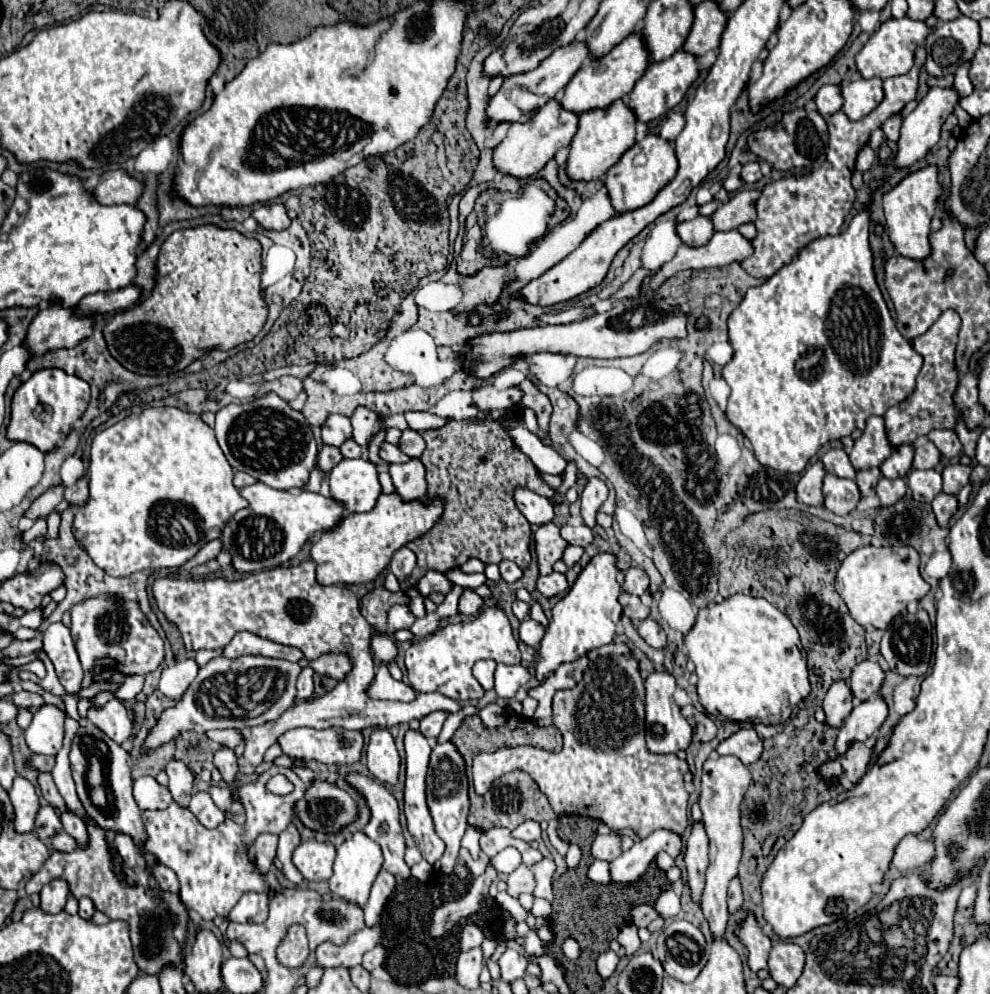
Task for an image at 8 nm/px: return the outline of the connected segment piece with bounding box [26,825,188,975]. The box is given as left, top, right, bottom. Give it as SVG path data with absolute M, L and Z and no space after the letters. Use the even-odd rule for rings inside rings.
M88 825L90 845L86 849L76 849L72 853L52 851L44 867L28 881L26 893L40 893L40 889L50 883L54 877L64 877L69 890L76 899L90 897L98 911L106 913L110 919L122 919L130 923L130 937L134 943L134 959L142 973L158 975L162 965L174 963L176 967L184 967L180 957L182 947L186 943L186 925L188 925L188 911L180 903L178 895L154 891L150 887L140 885L124 885L120 877L114 873L112 857L104 841L104 831L98 825Z

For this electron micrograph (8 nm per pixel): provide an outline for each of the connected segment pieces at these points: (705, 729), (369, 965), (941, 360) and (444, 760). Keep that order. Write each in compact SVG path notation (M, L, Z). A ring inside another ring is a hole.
M694 705L682 707L682 715L686 717L686 721L692 727L692 739L694 741L706 743L706 741L712 741L716 737L716 725L714 725L714 721L706 713L700 713Z
M376 945L374 949L370 949L370 951L364 955L362 967L364 967L366 971L374 971L376 967L382 967L382 965L384 965L384 957L386 957L384 947L382 947L382 945Z
M944 311L932 327L916 337L916 343L912 341L914 349L924 357L922 371L918 375L918 383L912 395L908 395L904 401L894 405L892 409L886 411L884 421L886 421L886 433L890 439L892 447L904 445L904 443L914 443L918 435L928 435L932 429L952 429L958 419L958 411L954 407L952 395L958 385L958 375L954 369L954 351L958 343L958 331L960 331L960 315L956 311Z
M450 741L434 745L434 749L432 749L428 779L426 779L426 797L428 797L428 809L430 809L430 815L434 821L436 835L446 845L446 851L444 851L442 859L434 865L434 869L440 873L452 873L452 867L456 863L458 849L460 849L460 839L468 827L466 817L468 817L470 801L468 801L468 779L464 773L464 759Z

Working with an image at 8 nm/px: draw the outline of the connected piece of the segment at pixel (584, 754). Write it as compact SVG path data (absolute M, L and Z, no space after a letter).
M602 657L592 661L584 671L582 681L570 691L558 691L554 695L554 725L564 735L564 749L560 753L540 751L534 747L514 747L500 749L496 753L480 753L472 763L474 791L484 795L492 781L500 775L520 769L528 771L530 777L538 783L540 791L548 797L552 809L562 815L586 815L592 819L604 821L612 831L632 829L640 839L648 837L656 829L668 829L676 835L682 835L688 825L688 791L684 791L684 773L688 771L688 763L675 754L654 754L646 749L644 743L644 679L638 671L638 661L628 657Z

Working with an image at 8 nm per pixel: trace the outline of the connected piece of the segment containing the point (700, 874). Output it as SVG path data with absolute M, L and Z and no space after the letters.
M702 823L692 825L684 861L688 869L688 887L692 891L692 899L700 901L704 889L704 871L708 867L708 835Z

